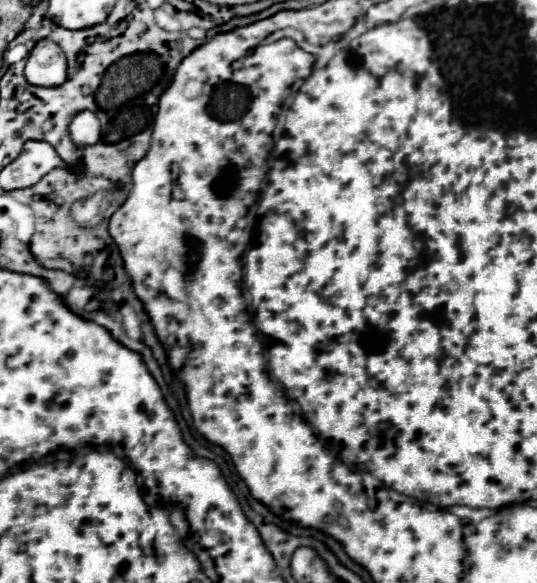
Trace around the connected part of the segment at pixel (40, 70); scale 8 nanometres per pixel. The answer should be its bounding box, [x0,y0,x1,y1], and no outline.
[24,40,68,86]

